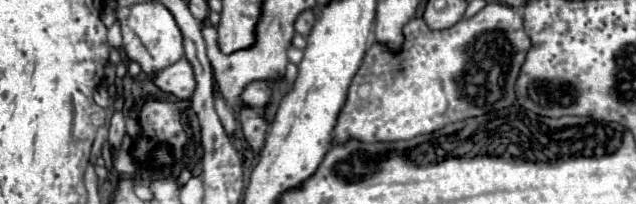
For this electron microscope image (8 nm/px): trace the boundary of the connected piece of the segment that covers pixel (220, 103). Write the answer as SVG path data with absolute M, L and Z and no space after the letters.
M213 91L213 97L215 97L215 111L217 111L217 115L219 115L219 119L221 119L223 127L225 127L225 131L231 135L231 133L235 131L235 127L237 127L235 111L227 105L227 101L221 97L219 91Z

